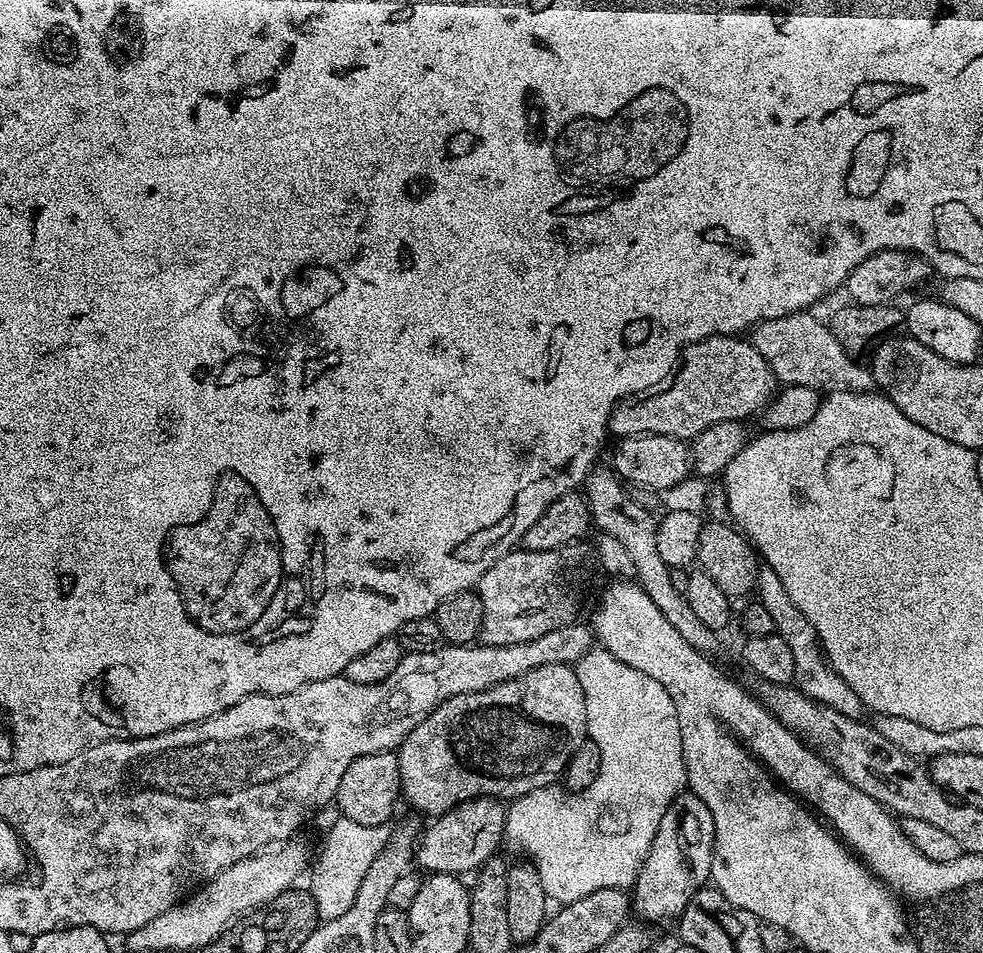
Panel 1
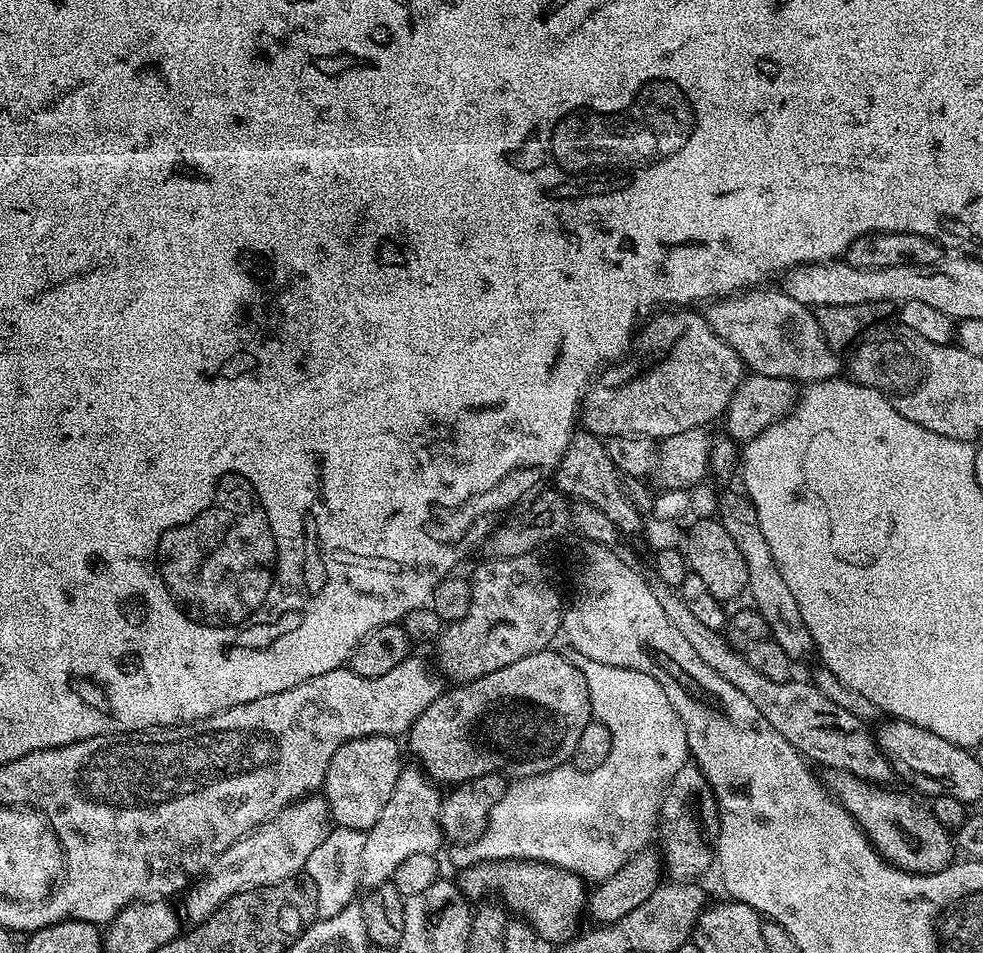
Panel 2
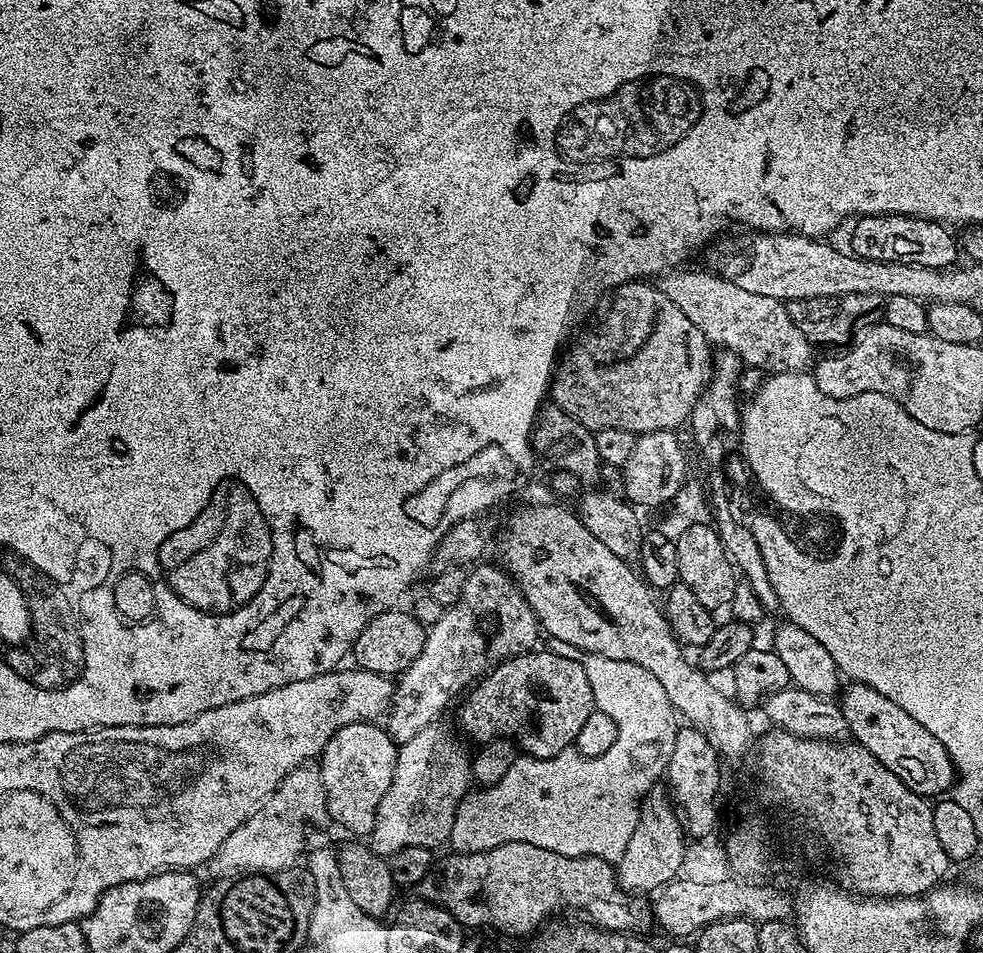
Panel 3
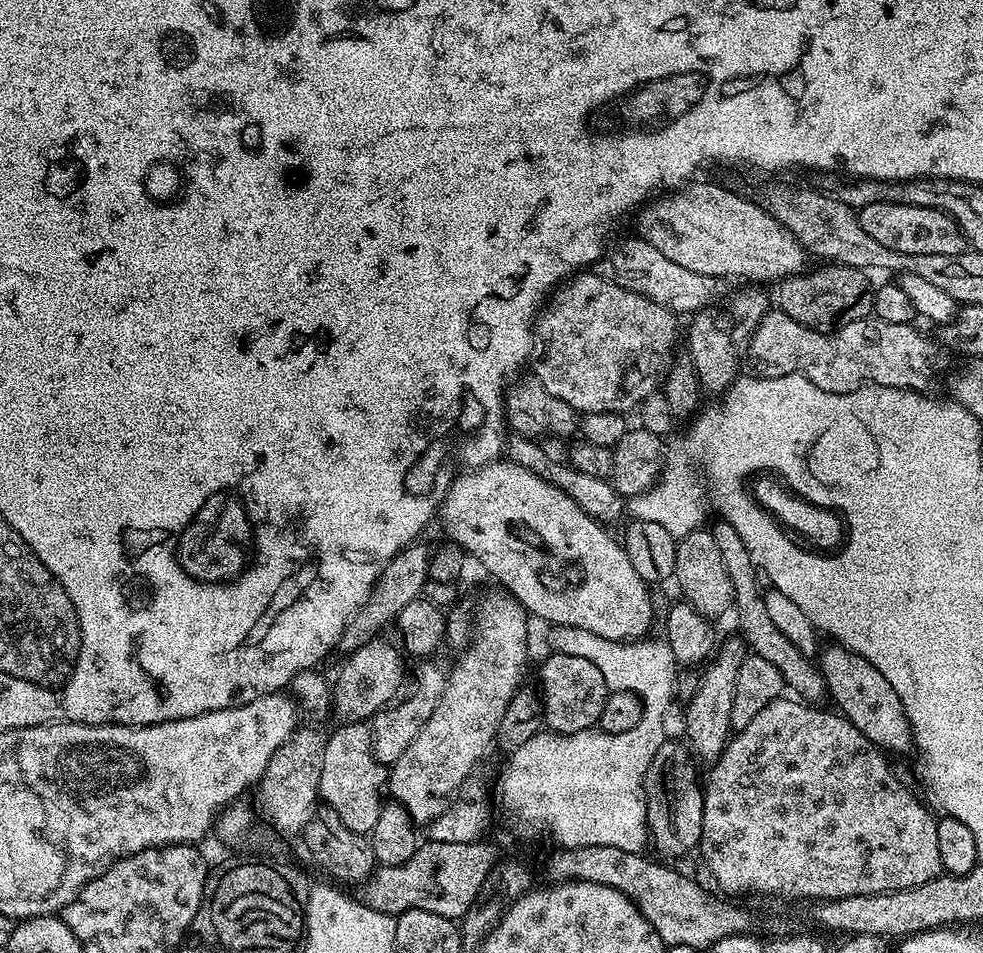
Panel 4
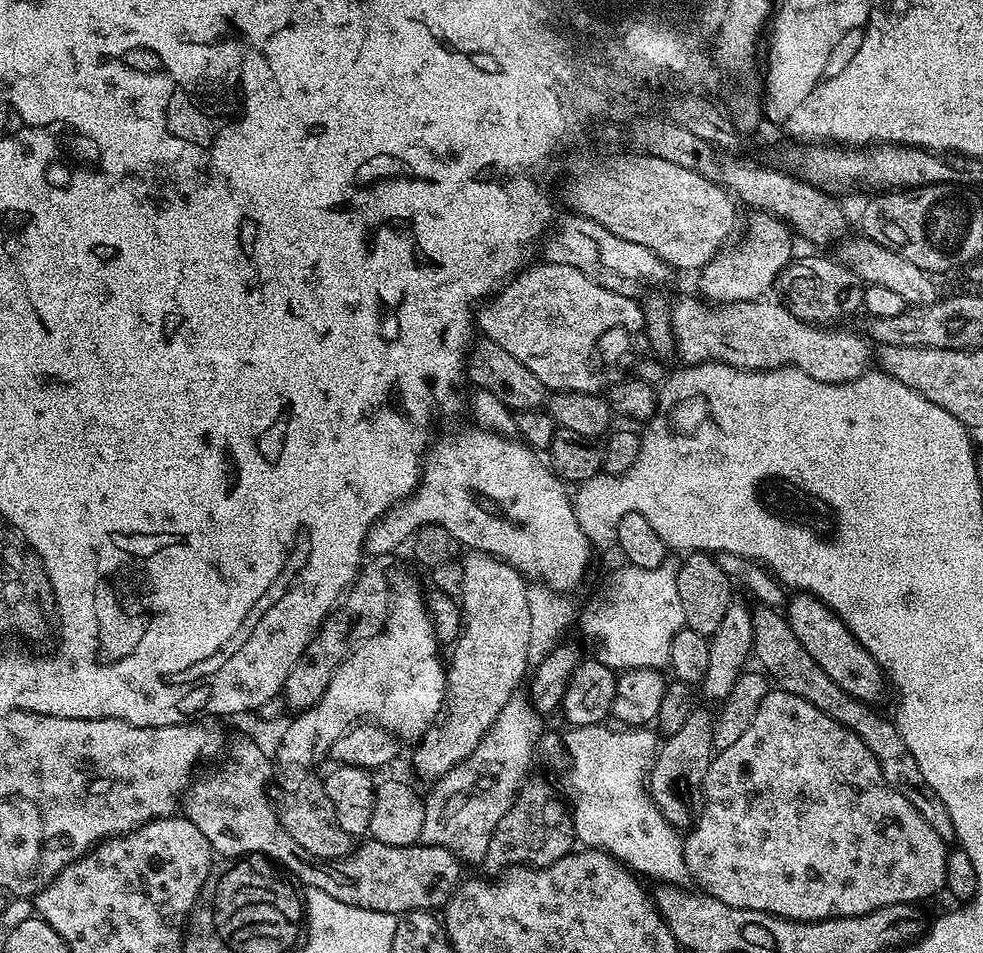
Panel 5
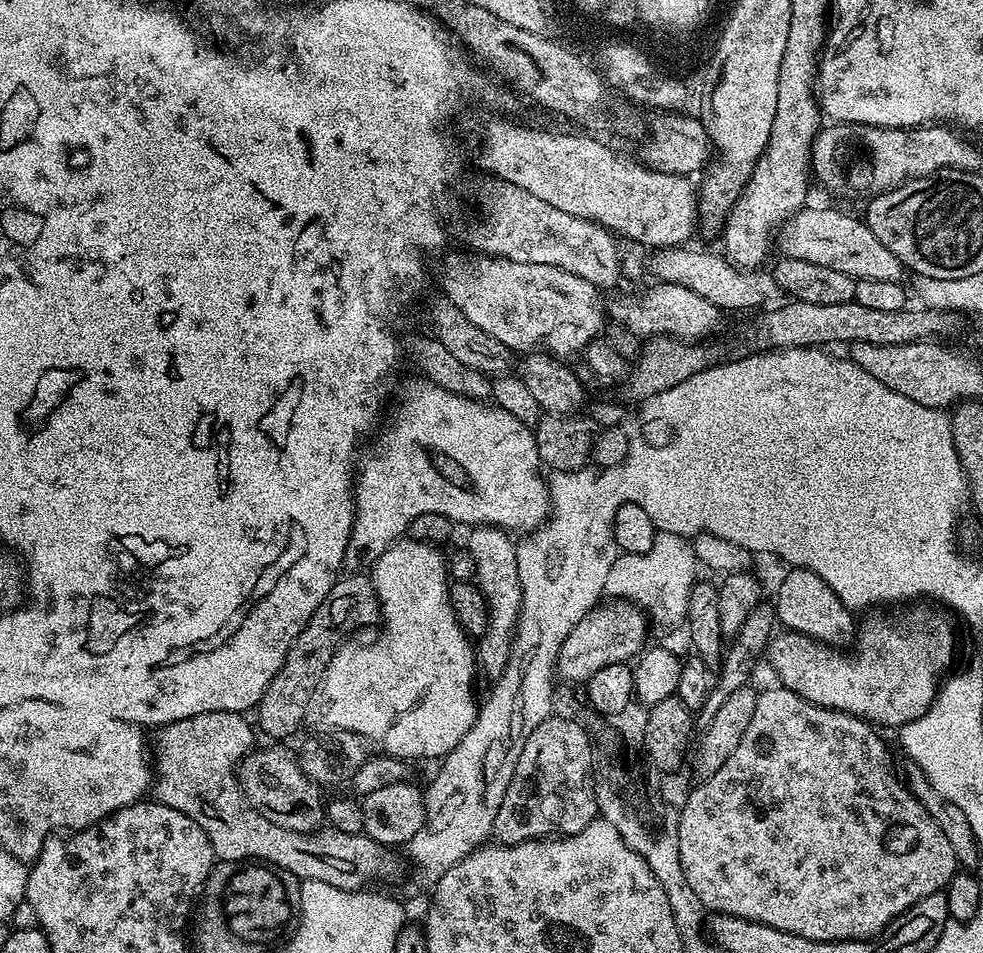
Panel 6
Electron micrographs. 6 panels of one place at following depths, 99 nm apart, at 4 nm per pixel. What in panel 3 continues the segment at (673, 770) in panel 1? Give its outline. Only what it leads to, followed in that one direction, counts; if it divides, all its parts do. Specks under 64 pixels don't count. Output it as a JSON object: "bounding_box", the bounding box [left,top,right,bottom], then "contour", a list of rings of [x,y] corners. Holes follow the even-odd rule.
{"bounding_box":[450,654,678,862],"contour":[[[591,654],[581,655],[579,662],[586,670],[586,678],[590,678],[596,708],[616,717],[614,746],[601,756],[584,756],[572,746],[550,758],[517,755],[500,781],[476,790],[480,792],[469,791],[457,806],[450,837],[453,853],[484,852],[499,844],[526,842],[567,856],[597,856],[616,862],[624,855],[630,834],[634,834],[634,826],[640,821],[642,801],[666,768],[656,744],[671,746],[674,742],[678,713],[666,690],[662,690],[662,682],[658,682],[658,678],[641,664]]]}

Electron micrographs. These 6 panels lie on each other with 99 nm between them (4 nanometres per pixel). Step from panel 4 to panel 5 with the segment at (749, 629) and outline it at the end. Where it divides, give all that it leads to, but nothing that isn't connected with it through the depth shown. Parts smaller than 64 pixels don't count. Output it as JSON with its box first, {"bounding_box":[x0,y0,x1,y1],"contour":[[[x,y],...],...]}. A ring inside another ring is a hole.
{"bounding_box":[752,606,956,842],"contour":[[[772,606],[753,607],[752,625],[754,626],[752,643],[754,660],[761,664],[757,665],[771,677],[775,687],[795,696],[801,696],[806,702],[810,702],[810,706],[818,706],[818,710],[834,718],[834,722],[858,734],[862,742],[866,742],[870,754],[874,754],[882,770],[882,778],[886,778],[889,788],[893,792],[901,792],[914,806],[914,810],[918,810],[918,814],[922,814],[922,818],[926,818],[926,822],[934,826],[936,833],[945,842],[955,841],[956,830],[950,818],[950,810],[946,810],[942,798],[934,794],[930,782],[922,778],[922,770],[918,770],[918,762],[914,759],[914,754],[910,754],[910,746],[906,746],[906,738],[902,738],[902,734],[896,729],[895,719],[888,717],[887,720],[886,717],[879,716],[873,705],[865,704],[864,701],[846,694],[846,690],[838,687],[826,674],[826,670],[822,670],[822,666],[818,666],[818,662],[814,662],[810,654],[806,654],[806,646],[798,642],[783,611]]]}

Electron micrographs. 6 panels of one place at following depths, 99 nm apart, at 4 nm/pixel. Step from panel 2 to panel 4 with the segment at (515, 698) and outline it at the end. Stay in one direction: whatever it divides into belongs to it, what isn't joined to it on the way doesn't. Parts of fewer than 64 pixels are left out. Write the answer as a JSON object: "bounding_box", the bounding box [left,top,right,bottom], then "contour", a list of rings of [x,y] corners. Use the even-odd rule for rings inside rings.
{"bounding_box":[540,654,610,732],"contour":[[[552,654],[541,666],[540,688],[542,720],[553,732],[589,731],[599,721],[610,695],[608,683],[602,678],[602,670],[598,670],[594,662],[571,654]]]}

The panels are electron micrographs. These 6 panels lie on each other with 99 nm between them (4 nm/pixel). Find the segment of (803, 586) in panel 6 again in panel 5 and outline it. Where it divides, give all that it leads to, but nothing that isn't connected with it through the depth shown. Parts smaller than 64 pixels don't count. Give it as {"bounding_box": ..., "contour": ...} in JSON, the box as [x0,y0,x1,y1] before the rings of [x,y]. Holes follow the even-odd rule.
{"bounding_box":[786,591,886,705],"contour":[[[797,591],[793,596],[796,597],[793,600],[791,597],[786,604],[788,624],[794,630],[798,642],[806,646],[806,654],[810,654],[810,658],[814,658],[814,662],[818,662],[818,666],[822,666],[822,670],[826,670],[829,678],[846,690],[846,694],[865,704],[875,705],[876,700],[884,696],[884,684],[886,688],[886,673],[880,663],[856,641],[854,634],[845,626],[842,618],[830,610],[830,606],[809,592]]]}

